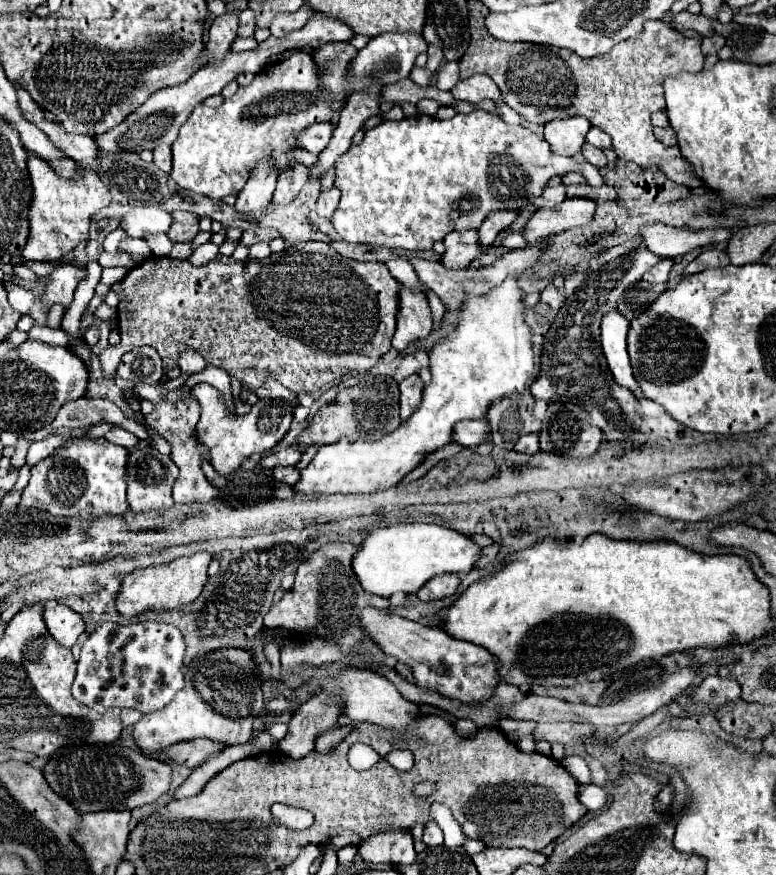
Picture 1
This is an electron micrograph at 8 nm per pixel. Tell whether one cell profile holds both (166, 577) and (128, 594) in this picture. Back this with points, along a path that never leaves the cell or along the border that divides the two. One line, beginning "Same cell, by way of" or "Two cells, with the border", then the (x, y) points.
Same cell, by way of (147, 583)

